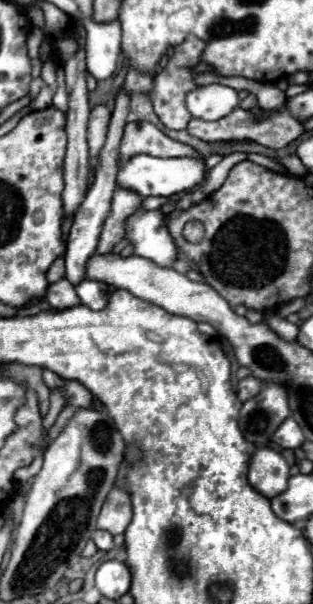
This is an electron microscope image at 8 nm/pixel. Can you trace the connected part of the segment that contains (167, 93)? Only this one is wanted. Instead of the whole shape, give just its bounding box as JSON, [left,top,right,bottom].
[152,35,204,129]

